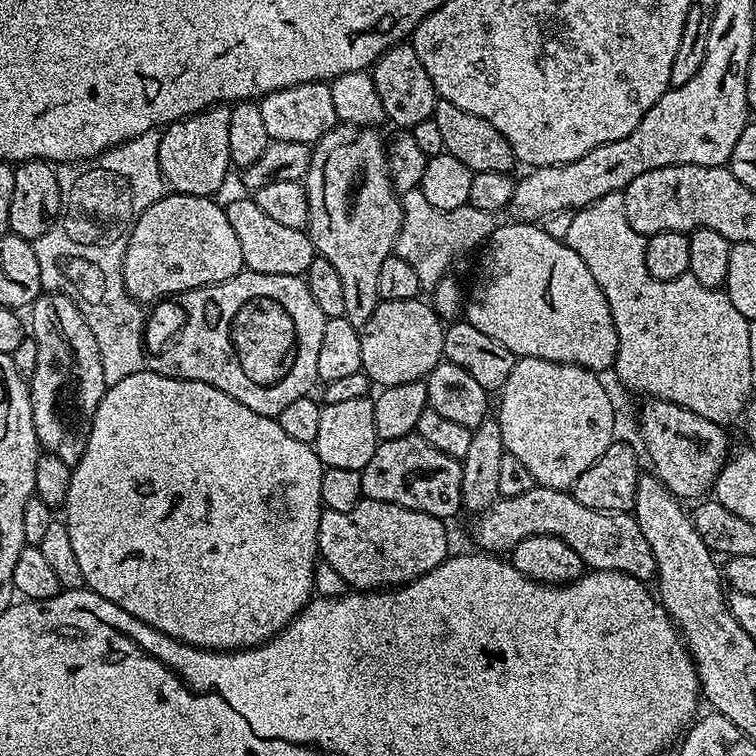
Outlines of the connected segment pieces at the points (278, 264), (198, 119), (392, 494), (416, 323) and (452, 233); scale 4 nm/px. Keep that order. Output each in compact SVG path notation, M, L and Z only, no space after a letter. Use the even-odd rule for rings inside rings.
M255 199L232 200L226 204L224 213L226 218L230 218L230 226L238 238L238 246L242 246L242 258L247 271L303 277L312 259L318 255L305 229L281 226L275 218L269 218L258 207Z
M221 102L206 110L196 112L185 120L176 120L160 132L158 142L158 166L164 175L165 185L173 193L182 196L215 197L224 184L230 158L230 114L231 107Z
M403 436L379 441L374 458L360 471L364 496L378 502L390 502L431 516L449 518L462 508L462 470L460 461L434 450L426 438Z
M423 299L406 302L381 300L376 305L370 322L363 326L362 371L368 375L373 385L389 388L402 382L424 380L442 363L444 354L444 329L431 303Z
M420 188L406 190L400 196L402 210L402 226L396 239L395 255L406 258L410 266L418 274L421 293L431 294L434 286L451 268L452 259L485 243L490 235L490 213L465 206L458 210L443 212L434 210L430 202L426 202L426 194Z

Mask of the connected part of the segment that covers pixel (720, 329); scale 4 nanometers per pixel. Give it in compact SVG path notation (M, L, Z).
M623 192L606 194L606 198L598 198L598 202L579 209L571 215L570 230L567 231L563 241L570 246L570 250L574 250L574 254L578 254L578 258L582 258L582 262L586 262L590 274L594 274L594 282L598 282L602 294L606 294L606 302L610 306L610 314L614 318L614 330L618 330L618 354L614 365L614 373L616 372L617 378L626 387L633 388L636 392L645 392L645 397L674 402L686 410L694 410L694 414L702 414L702 418L710 418L710 422L715 424L728 426L731 420L739 421L745 404L754 396L754 386L750 382L750 326L747 318L734 307L734 302L730 302L727 292L718 288L702 286L702 282L698 282L698 278L687 274L673 280L654 278L650 274L650 270L646 270L647 239L638 230L634 230L634 226L630 226L630 222L626 218L626 202Z

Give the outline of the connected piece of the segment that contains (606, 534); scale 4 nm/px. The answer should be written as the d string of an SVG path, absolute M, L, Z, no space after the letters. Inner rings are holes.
M562 488L526 490L526 494L500 496L485 512L475 517L472 540L477 549L488 554L510 554L518 542L535 536L562 538L589 569L598 572L621 572L645 582L656 579L654 550L638 526L632 512L590 510L572 497L571 491Z

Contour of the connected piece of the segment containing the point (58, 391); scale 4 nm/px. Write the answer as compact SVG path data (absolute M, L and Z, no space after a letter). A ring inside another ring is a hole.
M45 291L30 305L31 312L30 336L38 346L38 366L34 366L30 377L36 439L40 441L40 447L47 455L57 456L62 462L75 466L86 450L92 419L98 410L98 402L102 402L106 391L102 374L102 358L98 354L98 342L94 342L94 334L90 331L90 326L86 326L86 318L78 310L78 306L71 298L60 292Z

